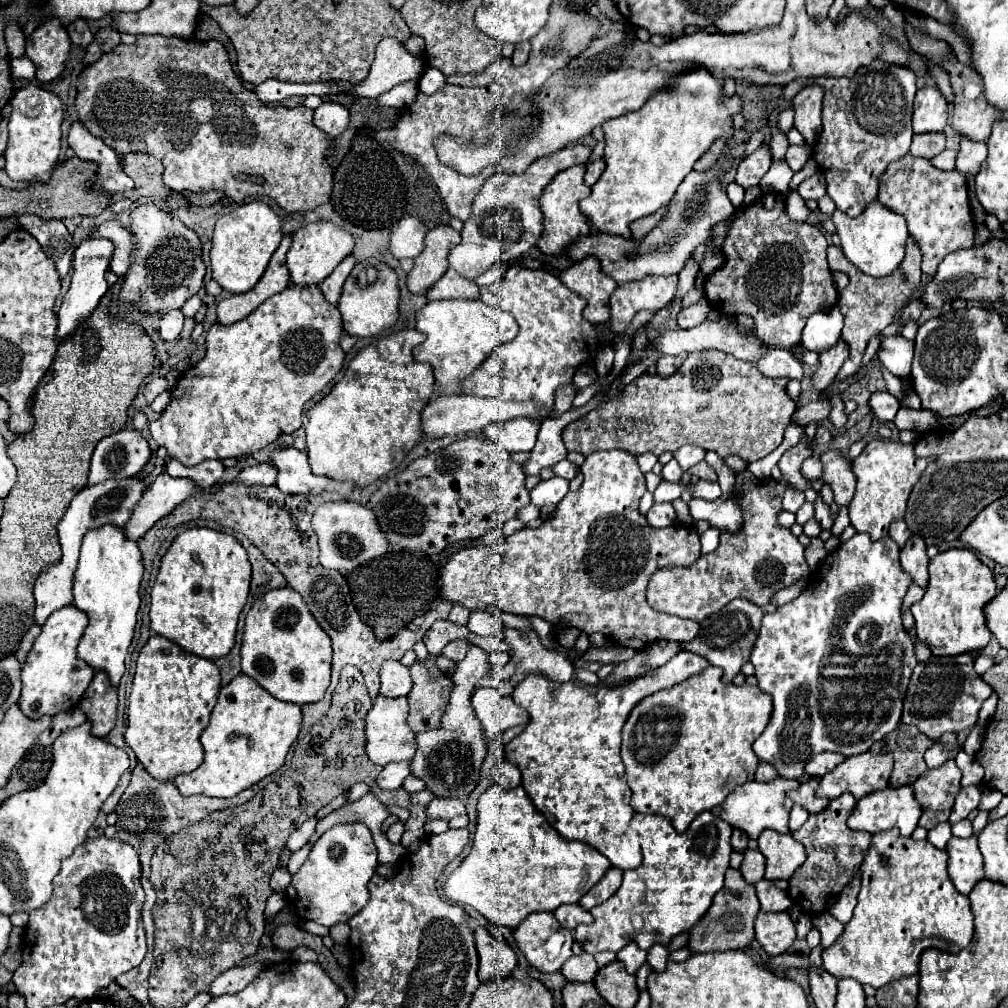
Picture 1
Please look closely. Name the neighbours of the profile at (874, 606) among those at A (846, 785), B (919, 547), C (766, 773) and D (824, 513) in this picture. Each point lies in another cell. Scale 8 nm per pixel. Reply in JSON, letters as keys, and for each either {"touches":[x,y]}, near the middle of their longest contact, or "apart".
{"A":{"touches":[858,754]},"B":{"touches":[902,568]},"C":{"touches":[772,765]},"D":"apart"}

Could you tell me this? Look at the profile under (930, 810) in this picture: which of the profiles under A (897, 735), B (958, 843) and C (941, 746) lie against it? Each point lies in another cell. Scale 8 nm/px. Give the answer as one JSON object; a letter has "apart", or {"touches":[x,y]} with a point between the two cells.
{"A":{"touches":[917,777]},"B":"apart","C":{"touches":[941,765]}}

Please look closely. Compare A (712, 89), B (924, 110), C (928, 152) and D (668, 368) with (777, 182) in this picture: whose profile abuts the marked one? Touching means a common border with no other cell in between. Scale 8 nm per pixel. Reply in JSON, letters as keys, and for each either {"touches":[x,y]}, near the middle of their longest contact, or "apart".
{"A":"apart","B":"apart","C":"apart","D":"apart"}

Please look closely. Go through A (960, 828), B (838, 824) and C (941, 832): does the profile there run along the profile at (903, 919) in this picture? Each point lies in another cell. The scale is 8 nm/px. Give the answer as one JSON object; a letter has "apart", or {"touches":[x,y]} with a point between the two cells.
{"A":"apart","B":{"touches":[866,852]},"C":{"touches":[933,845]}}

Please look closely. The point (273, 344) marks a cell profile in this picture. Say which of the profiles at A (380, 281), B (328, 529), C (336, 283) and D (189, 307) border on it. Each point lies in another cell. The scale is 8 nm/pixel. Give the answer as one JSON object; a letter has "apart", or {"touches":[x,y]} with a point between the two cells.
{"A":{"touches":[341,318]},"B":"apart","C":{"touches":[325,296]},"D":"apart"}

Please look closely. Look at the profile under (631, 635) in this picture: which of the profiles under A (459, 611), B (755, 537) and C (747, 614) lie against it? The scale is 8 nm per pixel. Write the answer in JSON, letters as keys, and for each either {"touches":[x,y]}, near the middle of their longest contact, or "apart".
{"A":{"touches":[464,605]},"B":{"touches":[668,612]},"C":{"touches":[695,635]}}

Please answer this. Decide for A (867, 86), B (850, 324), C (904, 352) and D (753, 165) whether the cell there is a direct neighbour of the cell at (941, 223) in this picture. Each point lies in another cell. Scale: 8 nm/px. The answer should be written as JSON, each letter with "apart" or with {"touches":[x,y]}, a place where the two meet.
{"A":{"touches":[885,170]},"B":{"touches":[919,250]},"C":"apart","D":"apart"}

